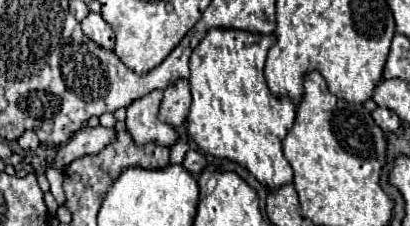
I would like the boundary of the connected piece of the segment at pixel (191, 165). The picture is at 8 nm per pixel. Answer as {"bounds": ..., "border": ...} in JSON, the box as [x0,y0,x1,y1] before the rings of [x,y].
{"bounds":[182,151,208,173],"border":[[[188,151],[182,165],[190,173],[200,173],[208,165],[208,159],[206,159],[206,155],[202,151]]]}

